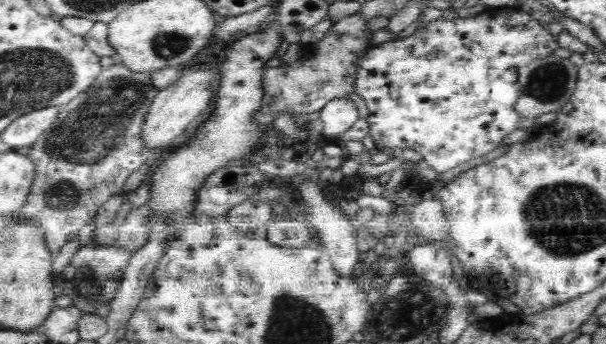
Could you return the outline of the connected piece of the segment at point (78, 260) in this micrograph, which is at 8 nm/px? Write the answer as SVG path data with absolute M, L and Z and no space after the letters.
M94 244L80 247L71 260L70 269L80 266L91 266L92 277L101 282L105 289L105 300L112 300L123 275L123 268L134 252L114 249L112 246L95 246Z

